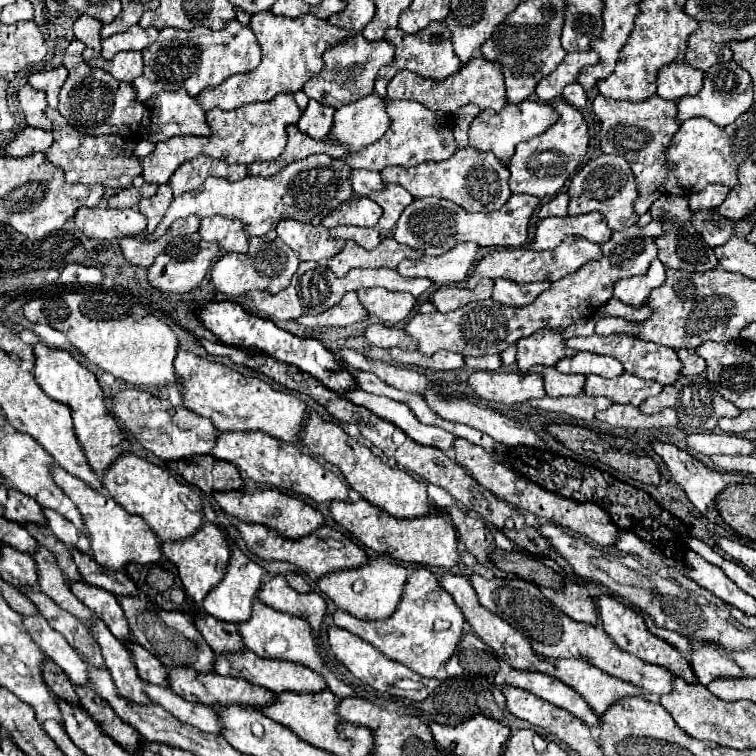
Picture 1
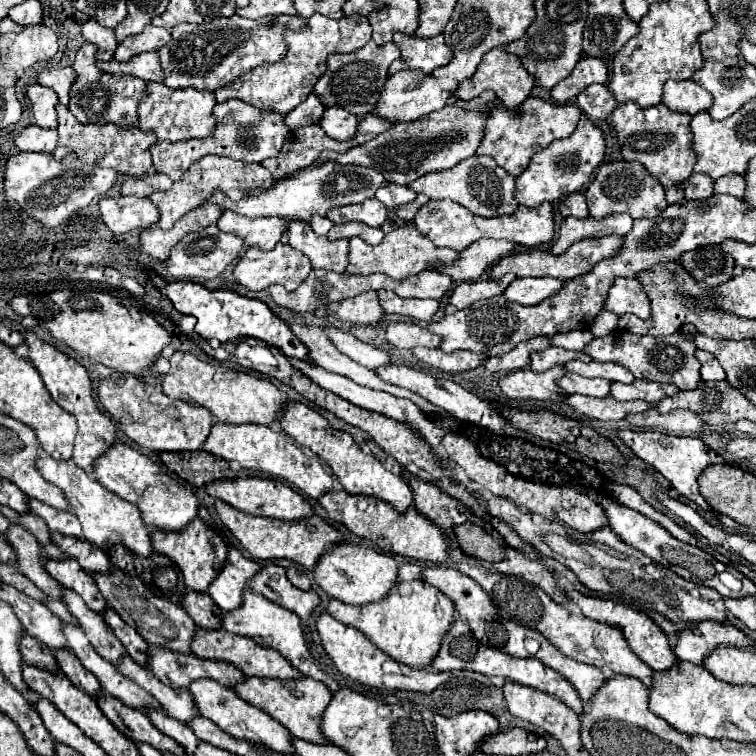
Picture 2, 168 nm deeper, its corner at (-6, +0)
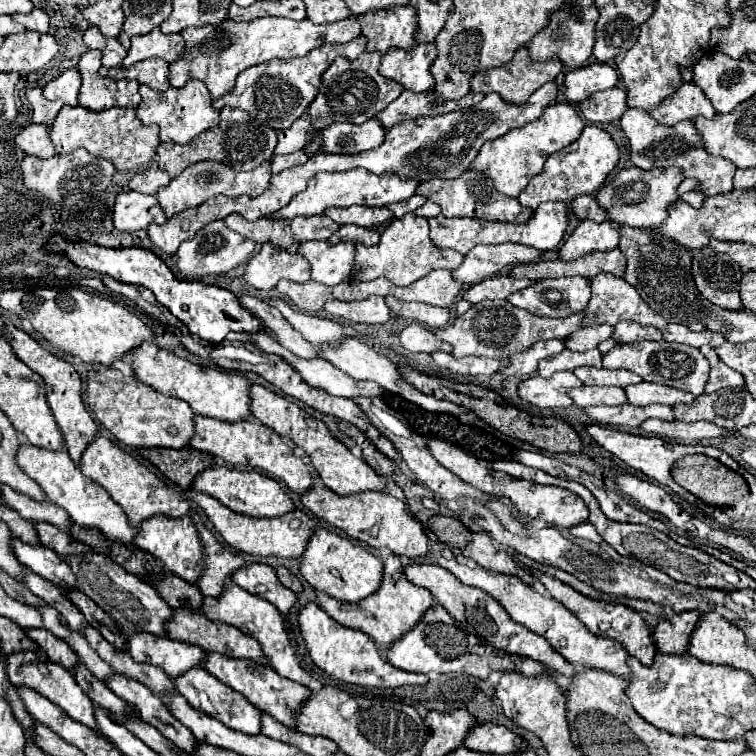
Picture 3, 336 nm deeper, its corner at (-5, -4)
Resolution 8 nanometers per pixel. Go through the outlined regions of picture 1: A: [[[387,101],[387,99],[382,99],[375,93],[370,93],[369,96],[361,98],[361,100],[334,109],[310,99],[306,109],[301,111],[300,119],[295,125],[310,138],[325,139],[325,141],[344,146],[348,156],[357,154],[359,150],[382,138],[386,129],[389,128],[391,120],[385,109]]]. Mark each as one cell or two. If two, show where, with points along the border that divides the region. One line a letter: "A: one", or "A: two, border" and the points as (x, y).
A: two, border (335, 109), (332, 116), (332, 125), (325, 139)

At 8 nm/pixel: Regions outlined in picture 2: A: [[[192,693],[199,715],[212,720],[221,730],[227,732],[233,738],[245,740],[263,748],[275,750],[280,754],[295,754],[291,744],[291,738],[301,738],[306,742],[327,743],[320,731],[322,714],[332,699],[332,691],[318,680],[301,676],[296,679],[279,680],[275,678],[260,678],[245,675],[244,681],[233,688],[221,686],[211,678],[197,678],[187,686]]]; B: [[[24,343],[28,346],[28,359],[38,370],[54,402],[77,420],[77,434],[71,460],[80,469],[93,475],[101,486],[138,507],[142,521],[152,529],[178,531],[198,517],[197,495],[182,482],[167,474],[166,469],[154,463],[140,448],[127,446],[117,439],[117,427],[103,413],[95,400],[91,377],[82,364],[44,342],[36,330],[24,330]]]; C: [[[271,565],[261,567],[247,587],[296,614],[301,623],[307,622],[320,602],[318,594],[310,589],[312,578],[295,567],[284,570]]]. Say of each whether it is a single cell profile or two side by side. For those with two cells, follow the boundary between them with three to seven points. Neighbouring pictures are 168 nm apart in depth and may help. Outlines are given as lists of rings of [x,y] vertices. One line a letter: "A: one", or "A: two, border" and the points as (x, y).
A: two, border (233, 688), (243, 699), (271, 715), (292, 737)
B: two, border (116, 438), (93, 462), (92, 473)
C: two, border (286, 570), (285, 575), (293, 585), (303, 590), (310, 590)

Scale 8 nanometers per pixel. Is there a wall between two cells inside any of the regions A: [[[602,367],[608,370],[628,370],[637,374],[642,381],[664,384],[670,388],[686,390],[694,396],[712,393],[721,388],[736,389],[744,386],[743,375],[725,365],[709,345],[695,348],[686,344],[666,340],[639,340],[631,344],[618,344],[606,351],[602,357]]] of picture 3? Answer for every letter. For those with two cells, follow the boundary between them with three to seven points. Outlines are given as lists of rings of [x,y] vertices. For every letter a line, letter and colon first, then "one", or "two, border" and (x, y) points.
A: two, border (697, 349), (709, 365), (708, 377), (703, 387), (704, 392)

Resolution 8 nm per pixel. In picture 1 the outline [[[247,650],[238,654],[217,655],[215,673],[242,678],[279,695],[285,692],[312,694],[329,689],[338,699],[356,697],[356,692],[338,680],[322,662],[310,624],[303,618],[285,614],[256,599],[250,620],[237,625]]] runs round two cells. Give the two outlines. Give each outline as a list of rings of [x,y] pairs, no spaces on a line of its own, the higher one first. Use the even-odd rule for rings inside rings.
[[[256,599],[250,620],[237,625],[237,628],[238,632],[242,635],[247,650],[251,650],[258,657],[287,660],[287,662],[303,664],[306,668],[313,670],[313,672],[321,674],[326,680],[330,692],[338,696],[338,699],[356,697],[356,692],[348,684],[338,680],[326,668],[326,664],[322,662],[322,658],[318,654],[318,646],[316,646],[316,640],[314,640],[313,630],[308,622],[303,621],[303,618],[298,618],[298,616],[293,616],[293,614],[278,612],[278,610],[263,604],[260,599]]]
[[[246,650],[238,654],[217,655],[215,663],[215,673],[221,676],[233,676],[233,678],[242,678],[254,686],[263,686],[279,695],[285,692],[294,692],[297,694],[312,694],[327,690],[327,682],[321,674],[313,672],[303,664],[287,662],[287,660],[277,660],[270,658],[261,658],[253,654],[251,650]]]

